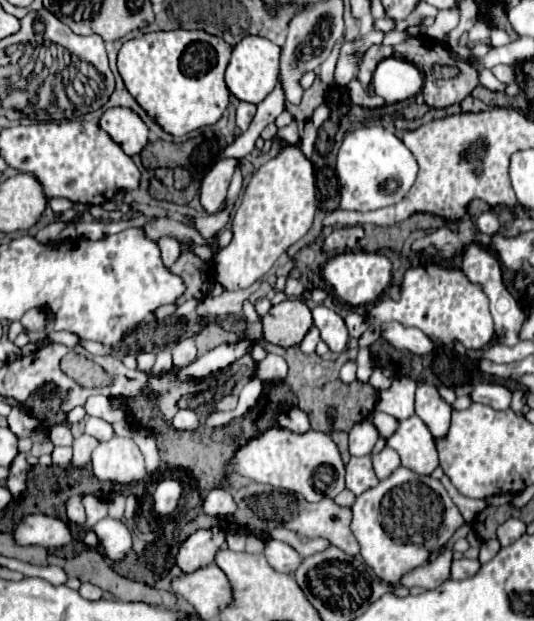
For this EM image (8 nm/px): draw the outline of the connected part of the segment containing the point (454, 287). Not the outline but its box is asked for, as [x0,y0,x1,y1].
[400,265,494,349]

